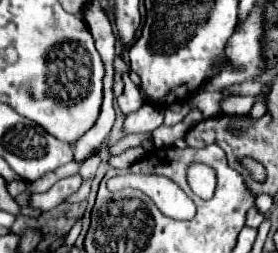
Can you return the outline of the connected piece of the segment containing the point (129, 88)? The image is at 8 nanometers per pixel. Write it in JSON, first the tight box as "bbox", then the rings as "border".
{"bbox":[117,72,144,111],"border":[[[128,72],[122,73],[122,80],[125,84],[123,90],[124,93],[117,97],[118,105],[121,111],[137,111],[144,103],[138,92],[138,88],[131,81]]]}

